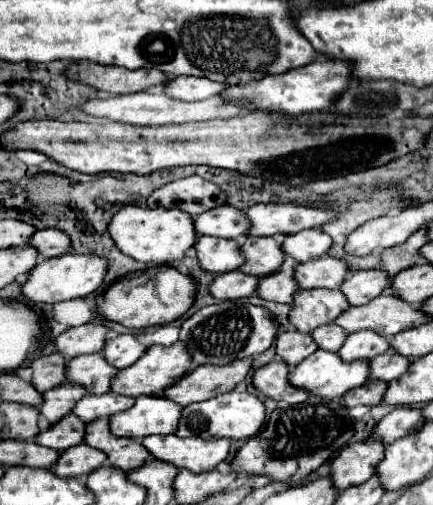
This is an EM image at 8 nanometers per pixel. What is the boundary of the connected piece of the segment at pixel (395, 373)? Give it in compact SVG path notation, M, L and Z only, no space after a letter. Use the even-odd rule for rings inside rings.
M389 347L383 355L371 359L371 379L389 383L391 379L397 379L399 375L403 375L403 371L407 371L407 363L409 359L403 359L403 355L395 355L395 351L391 351Z

